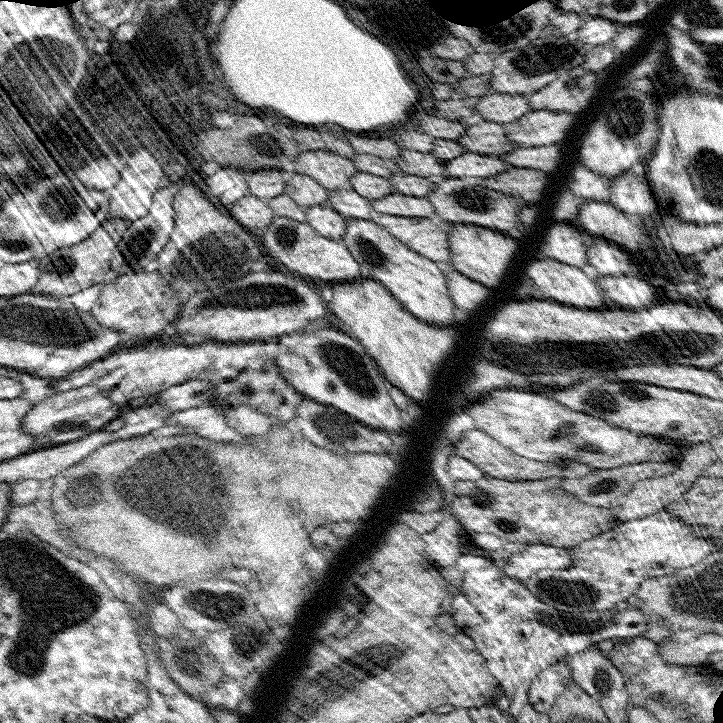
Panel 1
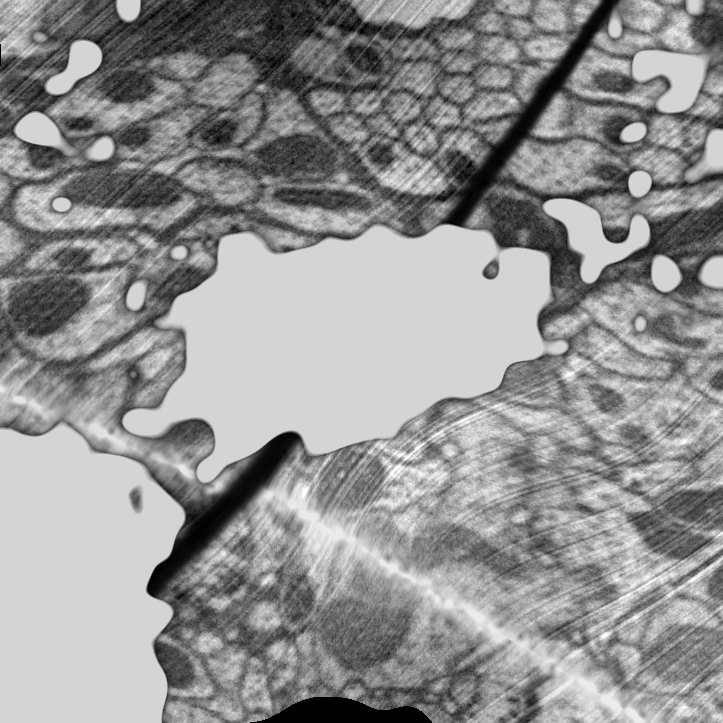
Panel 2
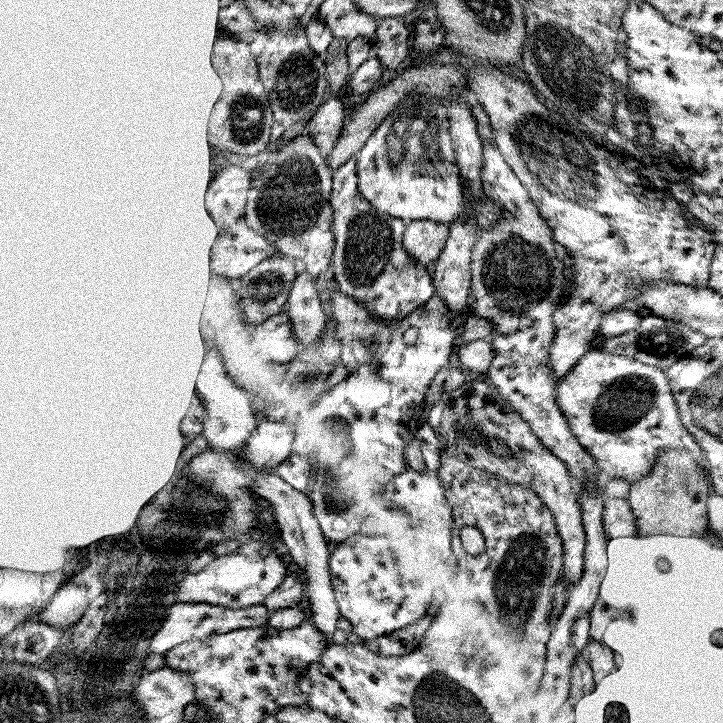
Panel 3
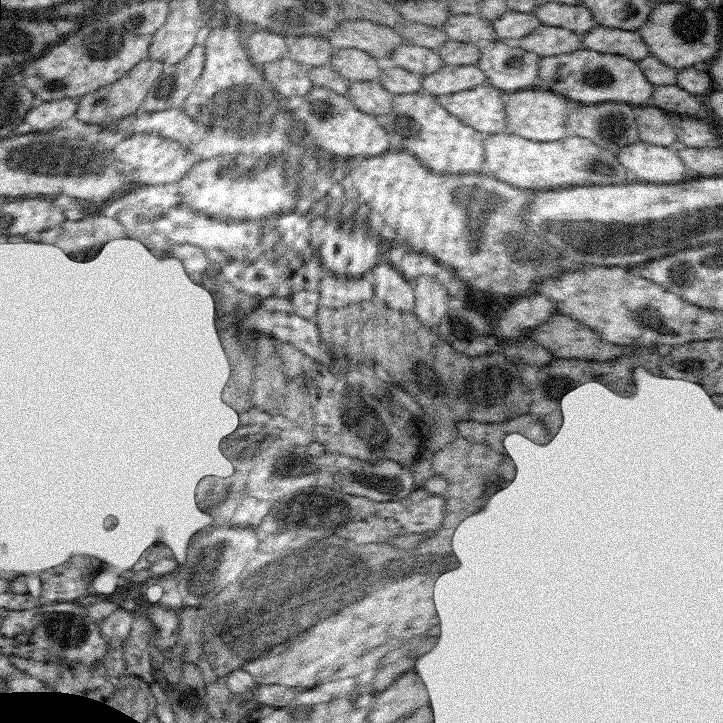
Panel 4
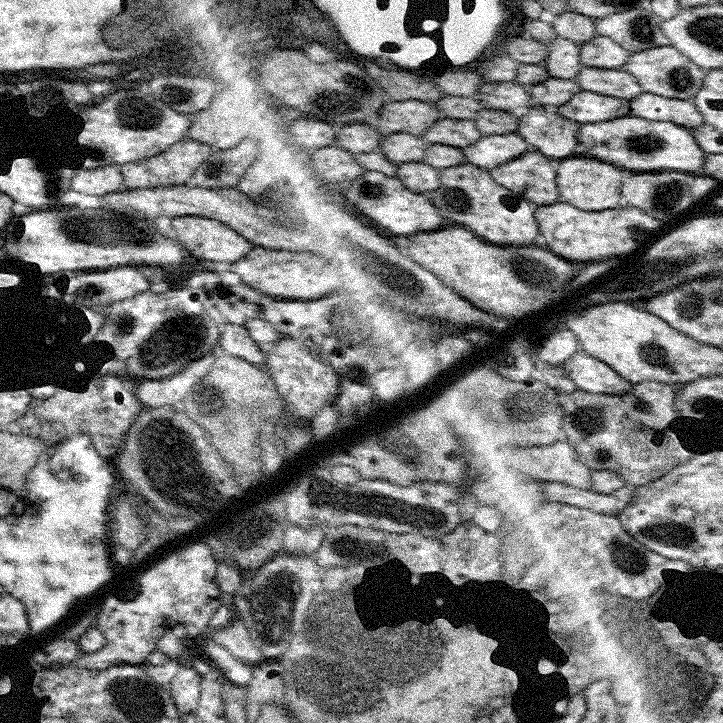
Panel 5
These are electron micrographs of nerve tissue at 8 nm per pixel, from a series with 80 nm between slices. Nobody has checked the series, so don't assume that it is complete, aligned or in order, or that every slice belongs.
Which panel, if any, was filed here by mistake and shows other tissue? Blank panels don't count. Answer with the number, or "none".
3

